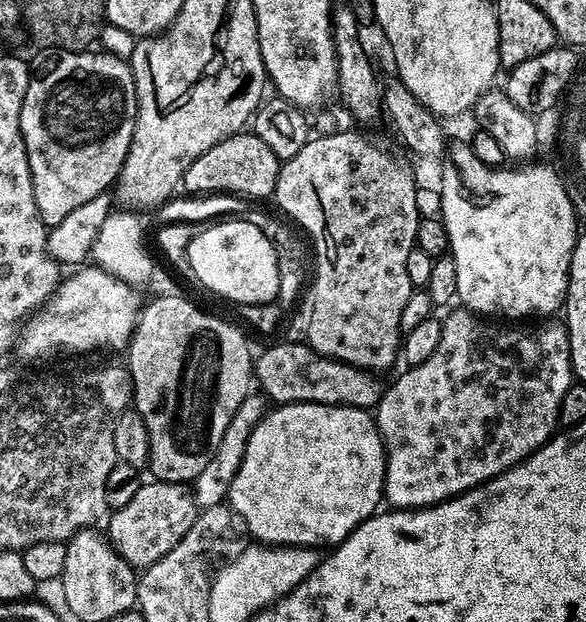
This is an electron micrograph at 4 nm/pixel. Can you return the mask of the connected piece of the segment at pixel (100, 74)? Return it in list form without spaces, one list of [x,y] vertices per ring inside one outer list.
[[[83,51],[81,53],[55,52],[42,65],[42,70],[35,72],[28,83],[28,91],[24,95],[24,107],[20,107],[20,131],[24,139],[24,147],[28,155],[28,167],[32,175],[32,187],[34,188],[34,198],[40,219],[46,226],[60,223],[60,219],[65,219],[71,211],[76,211],[76,207],[81,207],[88,203],[88,199],[96,199],[96,195],[107,192],[117,182],[118,173],[122,170],[124,159],[128,155],[128,147],[132,143],[134,134],[134,120],[138,104],[136,103],[136,83],[130,70],[129,64],[123,58],[112,55],[105,51]]]

